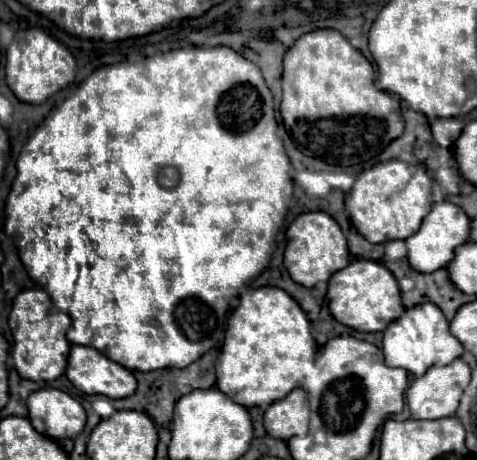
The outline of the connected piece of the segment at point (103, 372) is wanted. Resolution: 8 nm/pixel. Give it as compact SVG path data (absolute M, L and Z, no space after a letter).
M72 346L68 358L68 380L84 394L126 398L136 392L136 378L128 368L108 360L96 348Z

